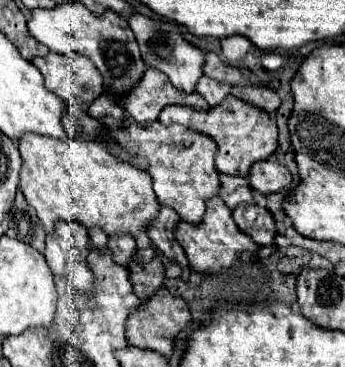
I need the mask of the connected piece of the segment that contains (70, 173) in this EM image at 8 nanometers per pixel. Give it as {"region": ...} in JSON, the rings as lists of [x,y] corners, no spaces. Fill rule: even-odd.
{"region":[[[71,132],[71,140],[67,142],[25,134],[19,142],[19,152],[23,158],[19,188],[51,236],[55,236],[59,220],[77,222],[87,230],[101,228],[107,236],[121,232],[137,236],[139,232],[147,232],[159,214],[151,176],[113,158],[105,146],[91,144],[79,132]]]}

